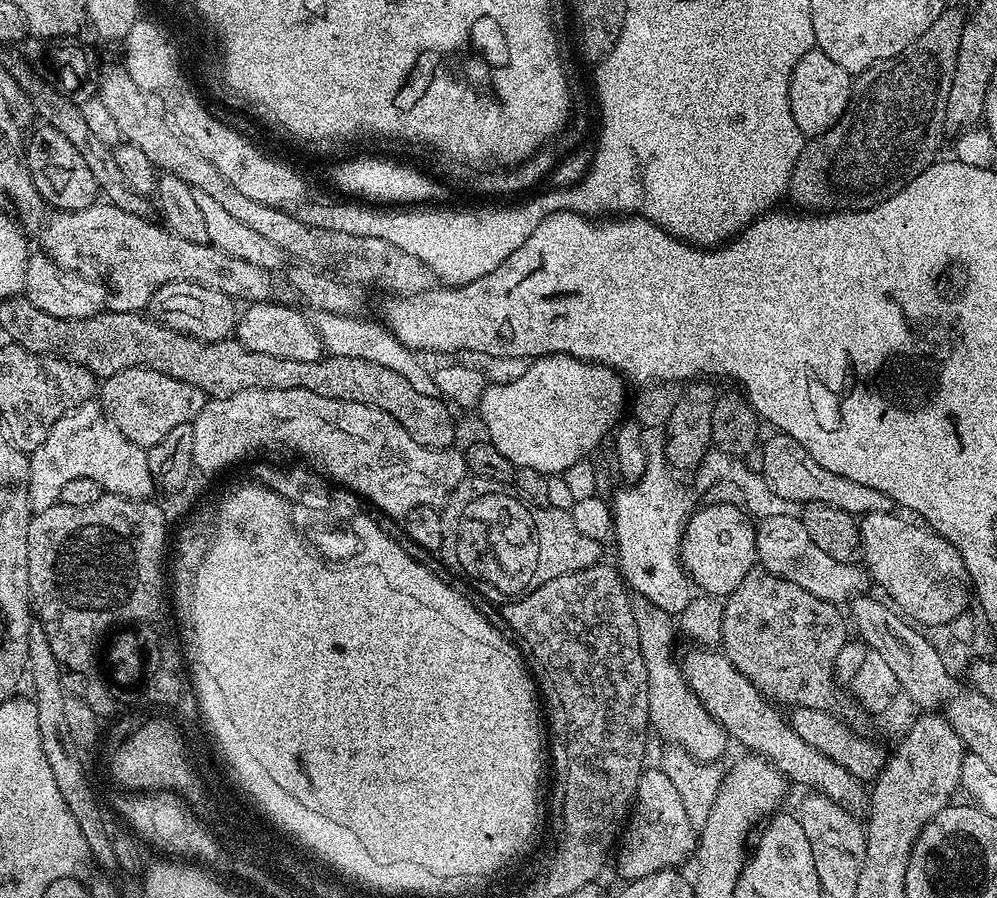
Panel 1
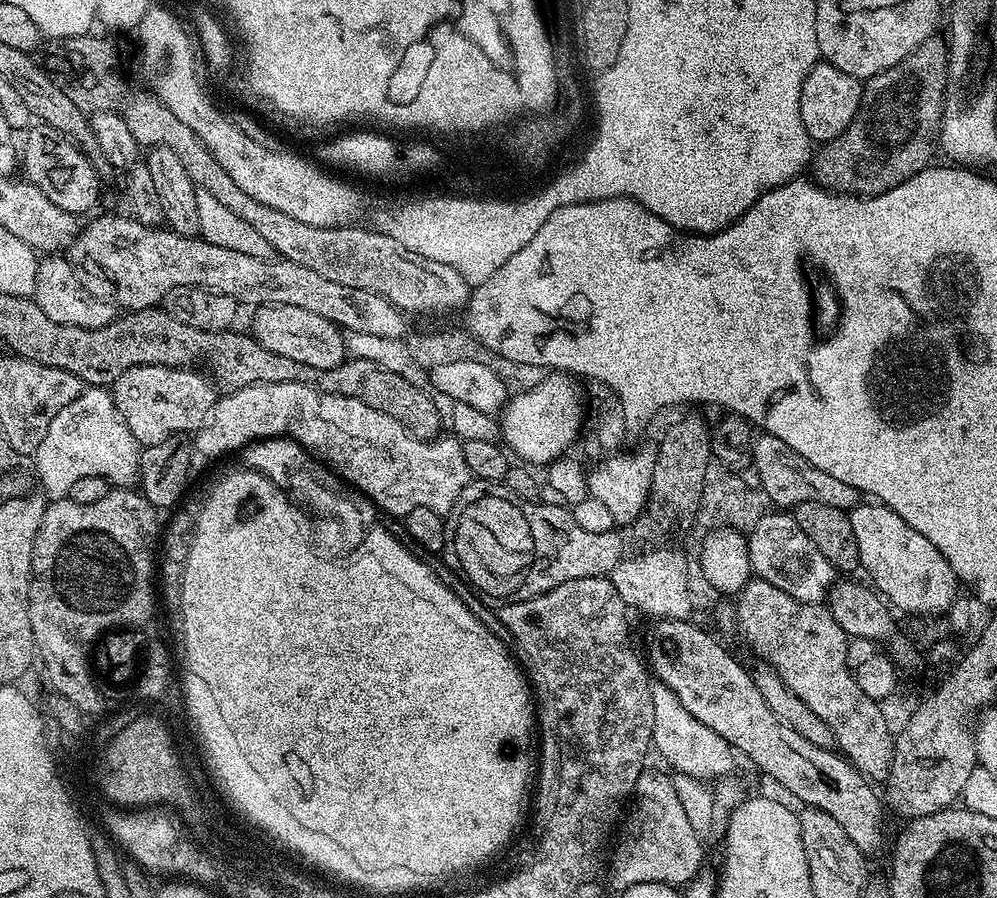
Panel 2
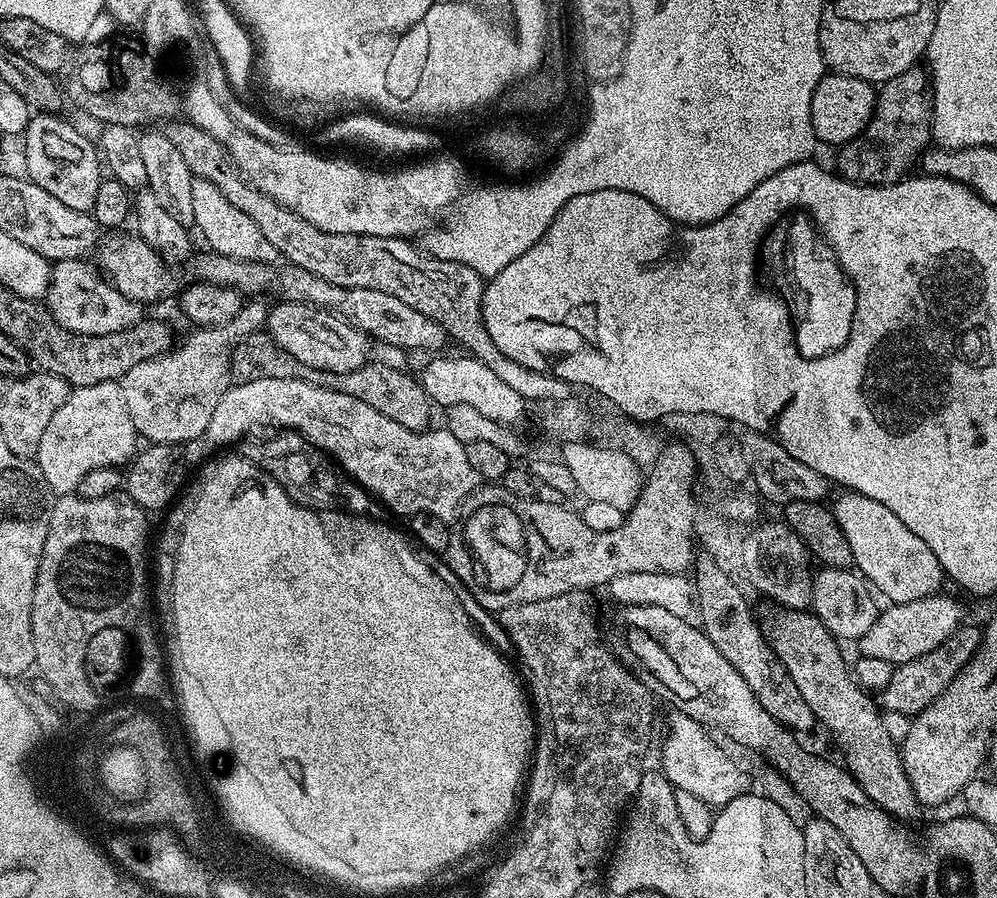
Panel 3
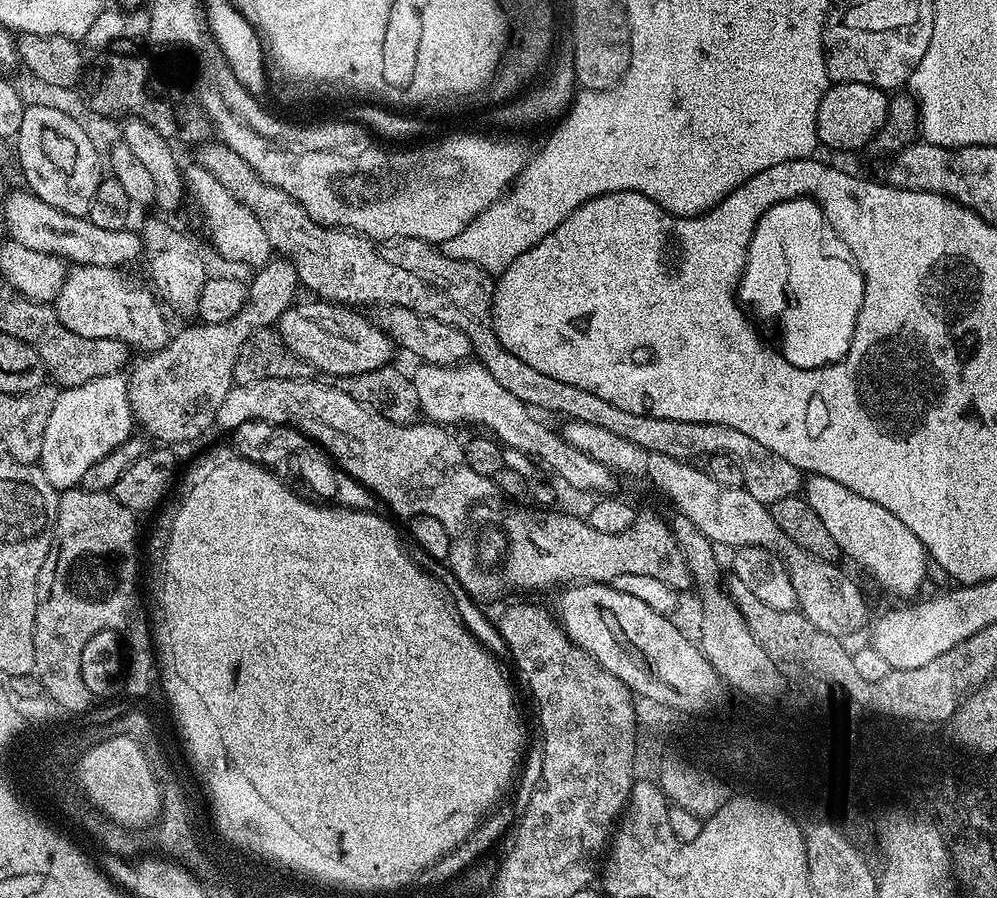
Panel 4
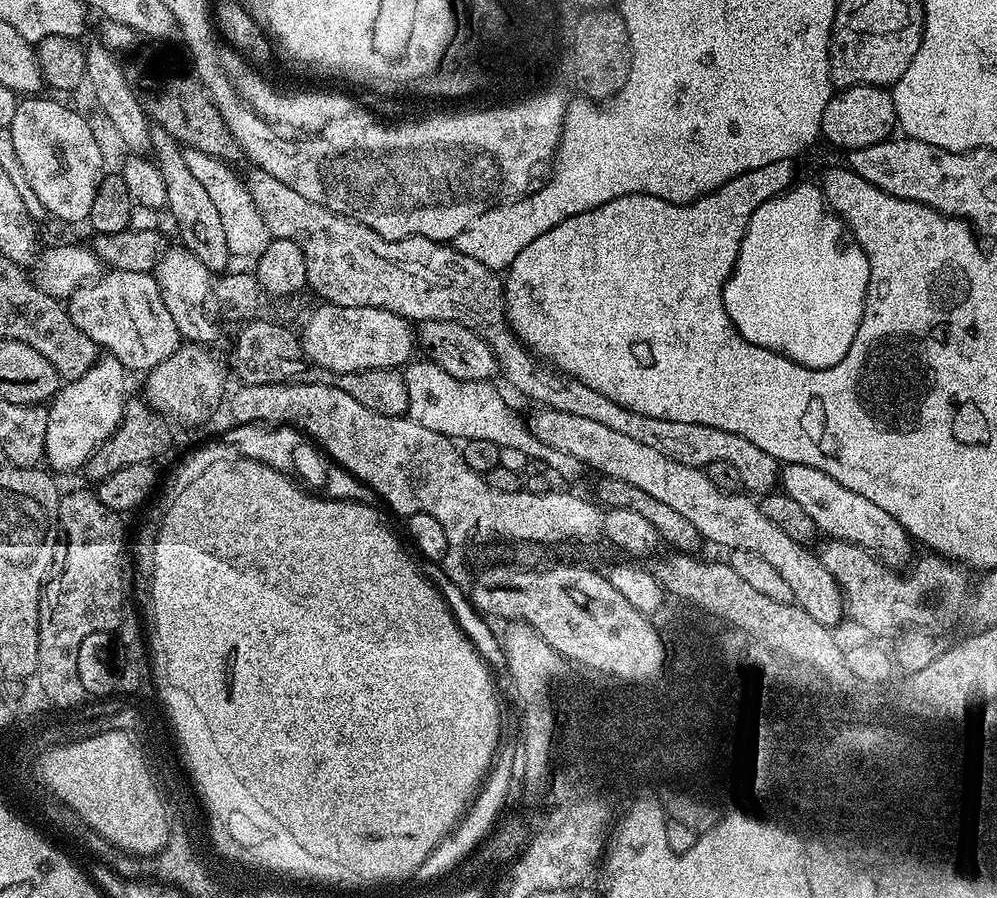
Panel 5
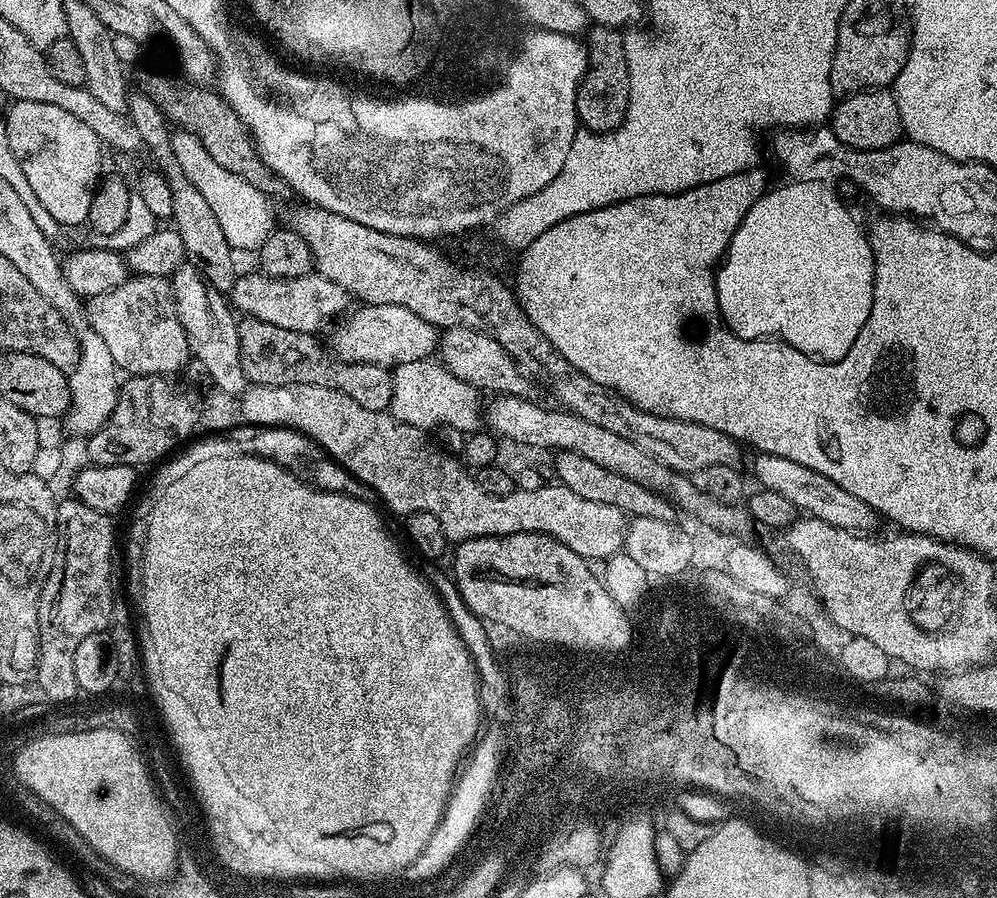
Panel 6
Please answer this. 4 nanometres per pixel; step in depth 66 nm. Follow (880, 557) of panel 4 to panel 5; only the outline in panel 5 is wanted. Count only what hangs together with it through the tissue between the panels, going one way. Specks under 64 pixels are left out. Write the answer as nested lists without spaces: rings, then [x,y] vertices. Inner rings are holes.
[[[785,464],[780,469],[778,484],[787,496],[794,498],[794,502],[802,506],[802,510],[806,510],[806,514],[810,514],[810,518],[814,518],[817,529],[823,535],[825,532],[825,537],[845,540],[848,544],[866,548],[888,567],[897,570],[903,569],[903,564],[907,565],[913,559],[914,544],[905,528],[893,516],[886,514],[886,510],[881,510],[875,502],[862,498],[862,494],[854,494],[854,490],[846,490],[842,482],[834,482],[830,474],[814,470],[814,466]]]

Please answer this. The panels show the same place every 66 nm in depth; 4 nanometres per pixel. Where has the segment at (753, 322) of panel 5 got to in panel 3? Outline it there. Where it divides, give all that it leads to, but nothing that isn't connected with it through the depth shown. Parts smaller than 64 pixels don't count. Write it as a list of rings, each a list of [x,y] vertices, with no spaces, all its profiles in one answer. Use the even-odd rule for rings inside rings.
[[[804,214],[785,219],[771,233],[766,252],[772,255],[772,268],[784,283],[782,296],[790,309],[796,351],[804,360],[817,360],[839,350],[850,338],[856,288],[840,269],[831,247],[818,235],[816,225]]]

